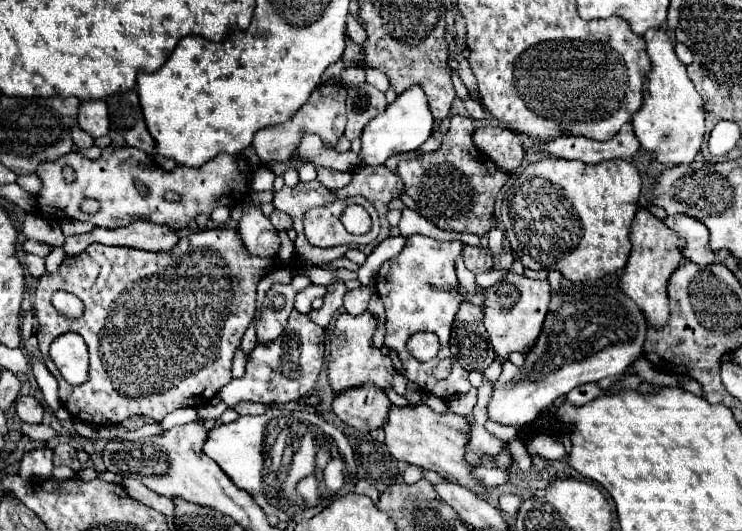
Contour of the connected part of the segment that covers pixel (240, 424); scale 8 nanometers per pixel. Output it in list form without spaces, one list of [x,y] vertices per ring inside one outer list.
[[[269,409],[265,415],[259,417],[251,417],[251,415],[243,415],[233,423],[227,425],[219,425],[217,429],[209,431],[209,437],[203,445],[203,451],[217,461],[217,465],[229,475],[229,479],[233,479],[233,483],[241,489],[245,489],[265,511],[265,501],[269,499],[265,495],[265,487],[263,487],[263,477],[265,477],[265,455],[269,455],[269,445],[273,443],[273,437],[269,437],[269,423],[271,421],[279,421],[283,423],[283,409]]]

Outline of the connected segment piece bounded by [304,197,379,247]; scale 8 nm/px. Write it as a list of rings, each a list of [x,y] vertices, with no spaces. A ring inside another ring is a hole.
[[[347,197],[347,199],[337,199],[329,205],[323,205],[323,207],[317,207],[317,209],[311,209],[304,217],[305,220],[305,233],[307,233],[307,239],[313,243],[313,245],[319,245],[319,247],[335,247],[335,245],[347,245],[347,243],[357,243],[357,245],[367,245],[367,243],[373,243],[379,235],[379,215],[375,211],[375,207],[363,199],[363,197]],[[351,203],[359,203],[367,209],[367,213],[371,215],[373,219],[373,227],[369,233],[365,235],[351,235],[347,233],[347,229],[343,227],[341,223],[341,213],[347,205]]]

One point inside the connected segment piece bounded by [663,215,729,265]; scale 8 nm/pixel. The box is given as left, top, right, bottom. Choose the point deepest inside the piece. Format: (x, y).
(694, 233)

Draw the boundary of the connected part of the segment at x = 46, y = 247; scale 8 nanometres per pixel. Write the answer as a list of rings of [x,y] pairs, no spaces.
[[[25,241],[25,243],[23,243],[23,249],[29,251],[29,253],[33,253],[33,255],[47,257],[47,255],[53,251],[53,245],[43,243],[43,241]]]

